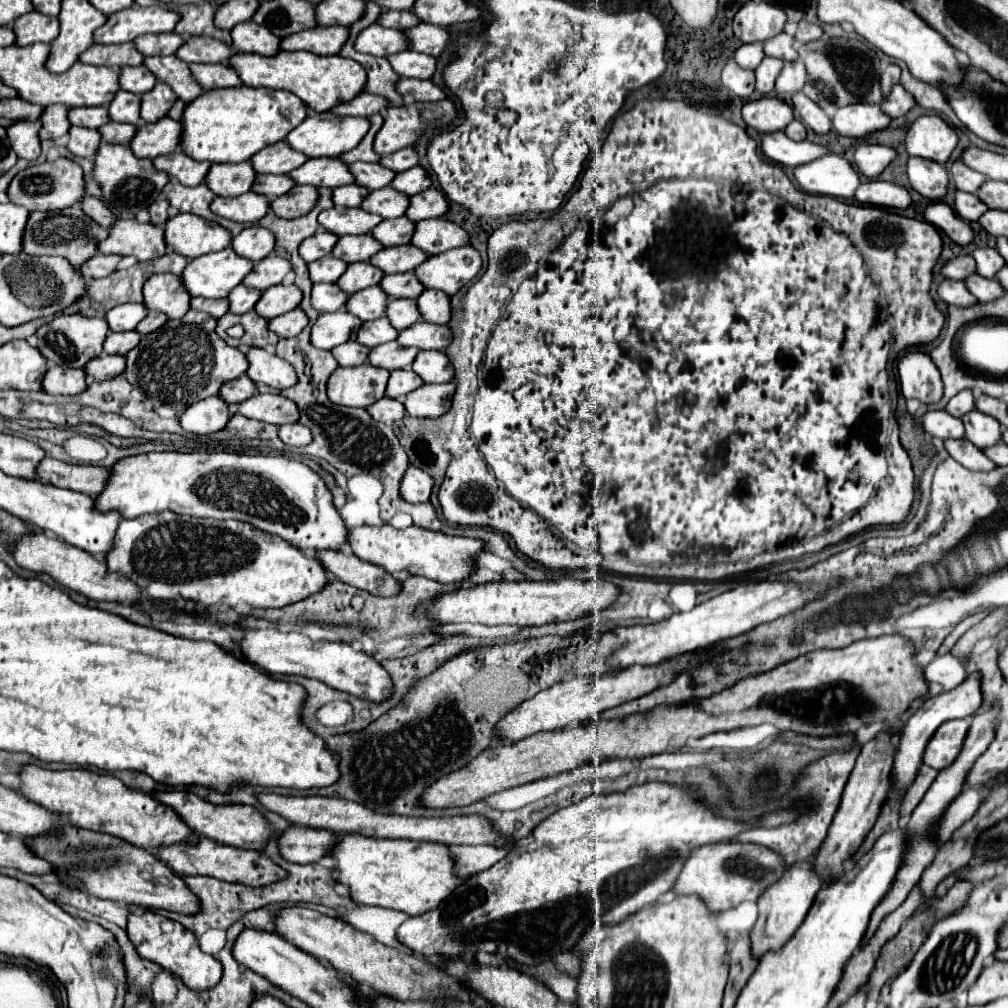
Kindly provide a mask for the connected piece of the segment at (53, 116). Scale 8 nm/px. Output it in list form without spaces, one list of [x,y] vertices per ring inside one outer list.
[[[49,105],[43,109],[41,115],[41,131],[39,131],[39,139],[55,139],[61,137],[69,131],[69,119],[67,119],[67,105]]]

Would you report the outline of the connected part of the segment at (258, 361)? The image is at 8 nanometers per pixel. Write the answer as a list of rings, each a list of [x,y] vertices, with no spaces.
[[[257,347],[247,351],[245,355],[249,361],[247,377],[253,383],[265,383],[273,389],[287,389],[297,383],[295,369],[277,355],[269,355],[265,349],[257,349]]]

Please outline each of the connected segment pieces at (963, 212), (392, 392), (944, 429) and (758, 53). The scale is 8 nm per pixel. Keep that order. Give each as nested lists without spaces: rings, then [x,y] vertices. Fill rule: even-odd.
[[[957,191],[955,193],[955,211],[965,221],[977,221],[987,211],[987,205],[973,193]]]
[[[409,367],[407,369],[397,369],[397,371],[391,371],[385,395],[393,397],[393,399],[403,399],[409,391],[417,389],[419,385],[423,385],[423,381],[413,369],[409,369]]]
[[[927,411],[921,417],[921,425],[925,429],[925,433],[939,437],[939,439],[959,439],[963,437],[965,429],[961,419],[949,415],[947,411]]]
[[[761,43],[741,45],[741,47],[735,51],[735,55],[733,55],[735,63],[737,63],[739,67],[743,67],[743,69],[755,69],[755,67],[761,63],[763,57],[765,57],[765,53],[763,53],[763,45],[761,45]]]

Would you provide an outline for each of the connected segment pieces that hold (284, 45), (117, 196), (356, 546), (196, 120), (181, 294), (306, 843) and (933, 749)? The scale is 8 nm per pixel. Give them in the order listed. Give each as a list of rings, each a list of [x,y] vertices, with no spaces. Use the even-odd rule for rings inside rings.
[[[313,27],[307,31],[299,31],[295,35],[283,37],[279,45],[285,51],[303,49],[317,55],[337,55],[345,39],[347,39],[345,27]]]
[[[111,143],[99,145],[99,151],[93,159],[93,179],[99,183],[107,207],[111,207],[111,211],[119,217],[135,217],[141,209],[147,209],[169,181],[167,175],[153,169],[149,159],[139,159],[129,147]]]
[[[361,525],[349,529],[349,545],[353,553],[369,563],[383,567],[389,573],[409,571],[413,575],[423,575],[441,583],[459,583],[471,573],[471,561],[477,551],[483,549],[483,541],[467,539],[457,535],[445,535],[441,531],[419,529],[411,525],[407,529],[395,529],[393,525]]]
[[[247,85],[203,91],[203,95],[187,103],[183,111],[179,147],[195,161],[241,163],[263,147],[283,141],[285,135],[305,119],[305,109],[301,99],[289,91],[253,89]]]
[[[151,275],[143,285],[143,299],[149,311],[161,311],[169,319],[181,319],[189,311],[189,293],[177,275]]]
[[[291,825],[281,833],[277,845],[281,857],[291,863],[315,863],[331,851],[335,841],[337,837],[327,831]]]
[[[967,719],[943,723],[935,731],[931,741],[927,743],[923,763],[933,767],[933,769],[949,767],[957,759],[957,755],[961,753],[967,731],[969,731],[969,721]]]

